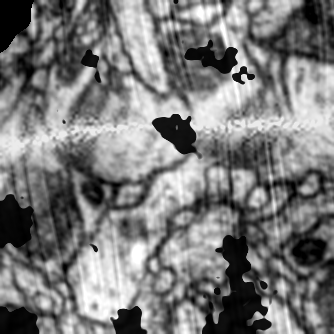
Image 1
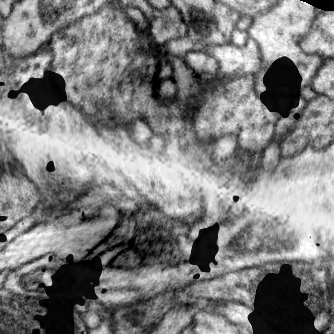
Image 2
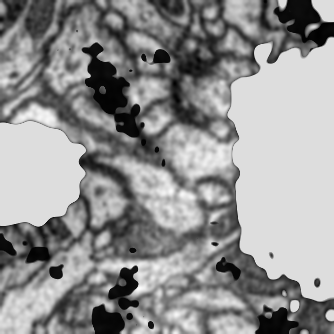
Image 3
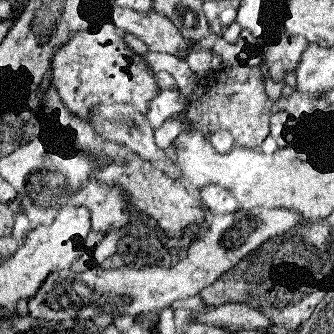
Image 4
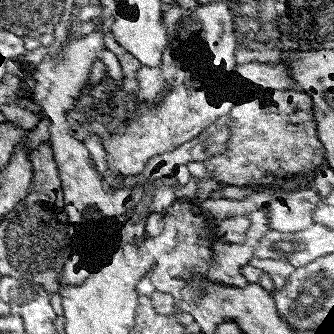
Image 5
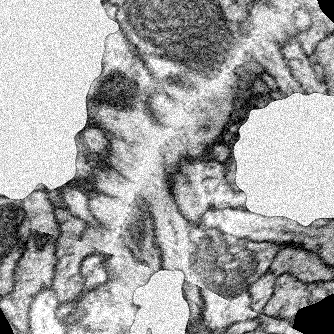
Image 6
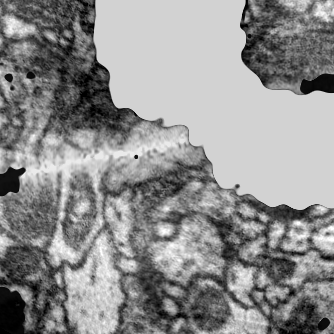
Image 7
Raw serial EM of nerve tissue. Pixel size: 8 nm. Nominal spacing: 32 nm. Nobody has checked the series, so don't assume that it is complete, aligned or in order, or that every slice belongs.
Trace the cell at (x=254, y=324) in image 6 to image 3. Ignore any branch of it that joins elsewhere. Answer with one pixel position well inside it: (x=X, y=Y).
(x=77, y=54)

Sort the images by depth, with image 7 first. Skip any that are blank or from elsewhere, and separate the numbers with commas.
7, 2, 5, 4, 3, 1, 6

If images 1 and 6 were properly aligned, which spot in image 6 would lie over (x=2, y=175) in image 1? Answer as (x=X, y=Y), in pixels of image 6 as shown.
(x=233, y=15)

